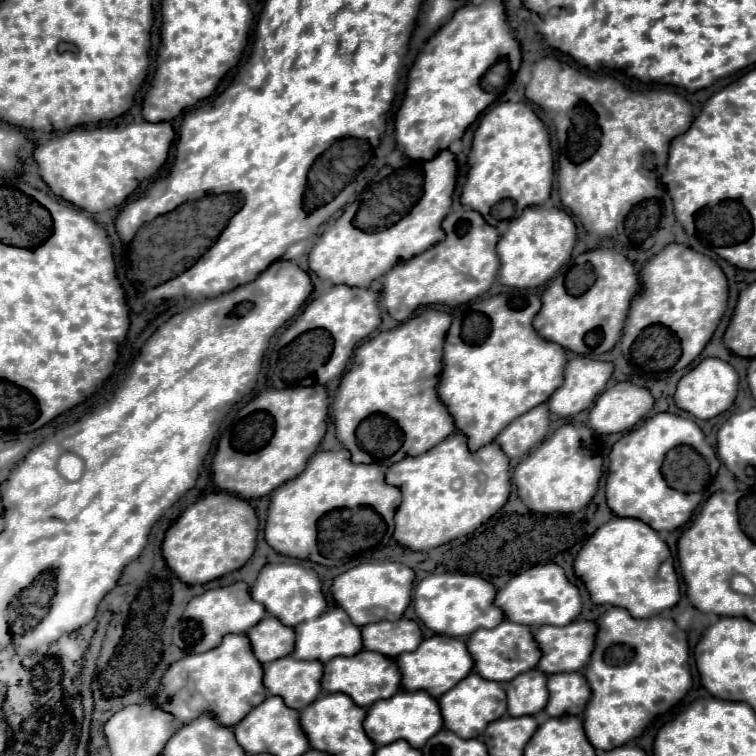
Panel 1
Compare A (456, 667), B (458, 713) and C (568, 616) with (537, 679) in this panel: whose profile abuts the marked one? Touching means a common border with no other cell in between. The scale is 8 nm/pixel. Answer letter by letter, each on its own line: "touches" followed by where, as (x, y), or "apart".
A: apart
B: touches (505, 698)
C: apart

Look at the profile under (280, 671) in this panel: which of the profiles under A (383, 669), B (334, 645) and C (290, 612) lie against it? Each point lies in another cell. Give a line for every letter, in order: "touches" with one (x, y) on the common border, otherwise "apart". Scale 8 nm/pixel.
A: touches (319, 679)
B: touches (307, 660)
C: apart

